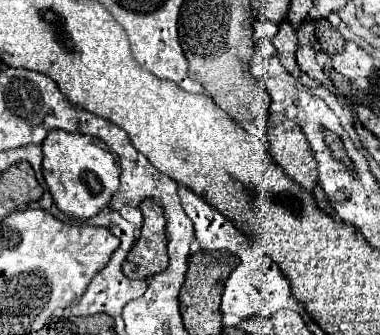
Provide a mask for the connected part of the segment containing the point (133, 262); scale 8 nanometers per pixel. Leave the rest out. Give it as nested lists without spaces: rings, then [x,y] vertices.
[[[146,198],[140,204],[140,212],[144,216],[140,238],[122,268],[124,276],[130,280],[146,280],[168,266],[166,218],[162,206],[152,198]]]

